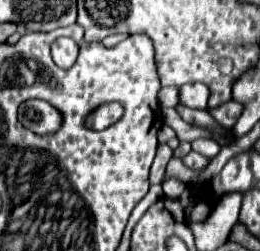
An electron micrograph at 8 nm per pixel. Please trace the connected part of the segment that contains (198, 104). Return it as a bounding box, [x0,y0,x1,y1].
[179,83,209,109]

